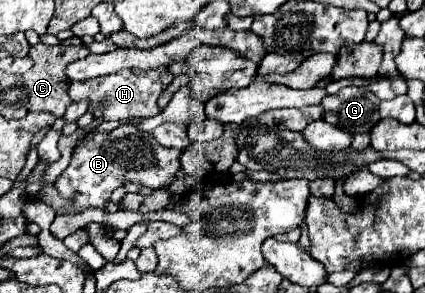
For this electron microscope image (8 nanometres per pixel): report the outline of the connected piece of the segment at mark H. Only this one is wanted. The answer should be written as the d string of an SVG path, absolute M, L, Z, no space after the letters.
M157 67L157 69L147 69L147 71L131 71L123 69L119 73L111 73L105 77L89 79L89 81L71 81L69 83L69 97L71 101L83 101L89 99L89 113L93 113L95 119L103 121L123 121L129 117L153 117L157 115L159 109L159 97L161 93L171 85L173 73L169 73L167 67Z

